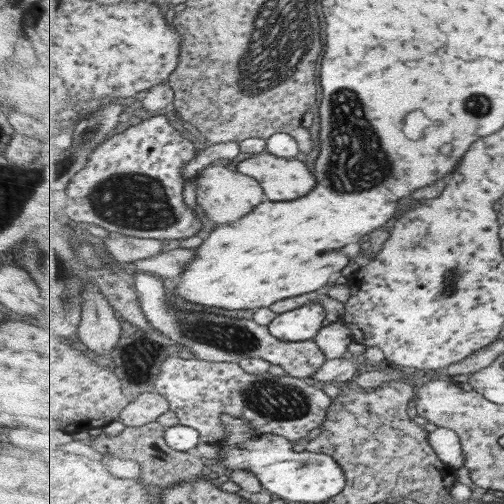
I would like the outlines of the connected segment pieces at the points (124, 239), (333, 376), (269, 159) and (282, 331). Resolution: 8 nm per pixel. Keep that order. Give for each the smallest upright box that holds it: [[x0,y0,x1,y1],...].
[[104,233,169,262],[309,353,365,385],[234,150,317,202],[268,302,327,342]]

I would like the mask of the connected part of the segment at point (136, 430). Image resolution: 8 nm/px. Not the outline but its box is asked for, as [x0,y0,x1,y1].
[85,420,206,489]

